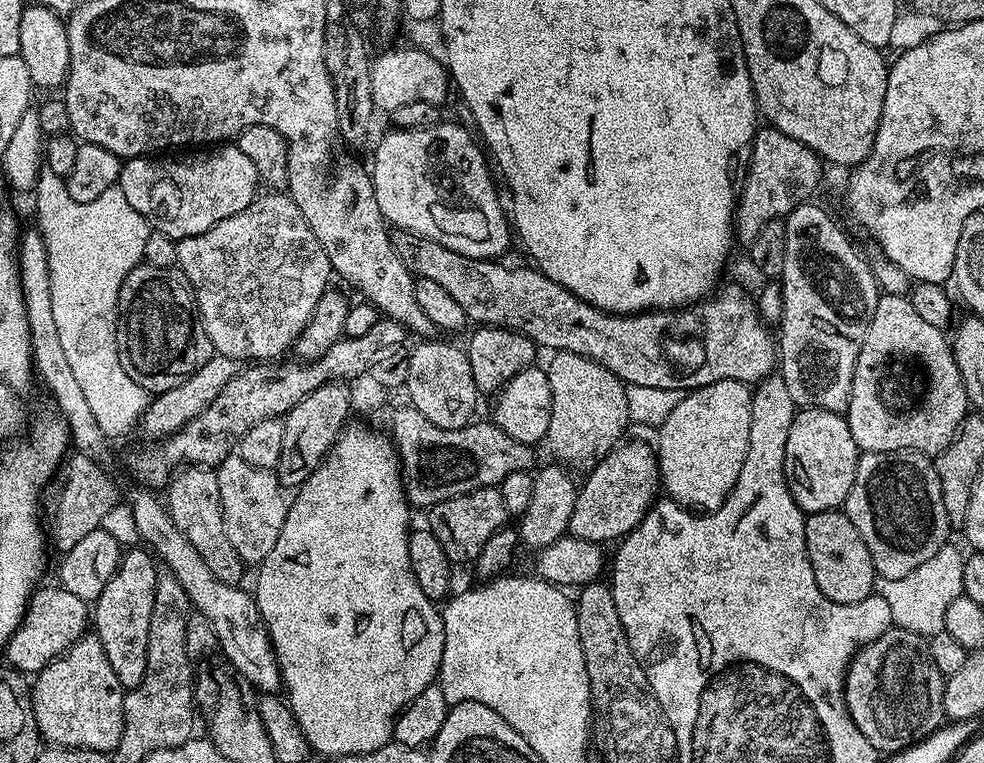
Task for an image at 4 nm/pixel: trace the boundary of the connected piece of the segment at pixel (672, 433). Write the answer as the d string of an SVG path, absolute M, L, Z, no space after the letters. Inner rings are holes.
M719 380L710 386L693 388L681 395L678 406L670 410L670 418L660 424L654 439L662 488L667 499L697 514L713 512L723 506L734 490L734 482L738 482L738 474L742 474L742 462L746 462L746 450L750 446L752 394L753 389L747 384L737 380Z

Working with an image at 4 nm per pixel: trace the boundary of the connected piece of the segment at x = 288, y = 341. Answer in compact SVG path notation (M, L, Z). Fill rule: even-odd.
M257 195L252 204L246 206L246 210L242 210L222 222L218 222L213 228L206 230L202 234L187 236L176 241L176 249L178 250L176 263L179 271L183 272L184 277L192 286L192 291L196 298L196 306L200 309L200 319L204 322L204 329L210 338L213 349L219 355L228 356L237 362L243 362L243 360L248 360L244 362L272 362L280 358L276 356L282 355L287 348L289 351L302 334L303 328L310 322L311 316L315 312L315 307L318 306L319 299L330 288L328 279L333 279L334 276L332 263L326 258L326 250L322 250L318 238L314 238L314 230L310 230L306 218L302 218L302 210L298 210L298 206L292 201L291 195L268 195L272 196Z

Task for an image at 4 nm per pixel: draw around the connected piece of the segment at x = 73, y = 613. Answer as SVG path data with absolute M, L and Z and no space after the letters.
M59 586L53 588L37 587L32 597L28 599L28 609L24 612L18 630L8 639L6 655L7 663L16 671L25 674L35 674L52 660L63 656L74 641L85 635L90 624L90 608L78 594L70 594L70 590Z

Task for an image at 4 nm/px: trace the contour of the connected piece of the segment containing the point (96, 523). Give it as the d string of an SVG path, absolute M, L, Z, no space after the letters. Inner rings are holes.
M72 454L61 464L54 477L56 501L52 504L52 513L46 516L46 532L50 544L57 553L63 554L74 550L86 534L101 527L106 512L118 504L116 484L108 477L106 469L91 456Z

